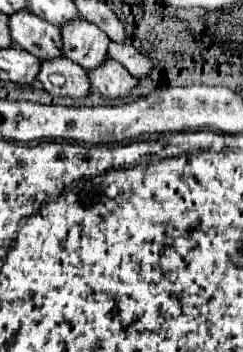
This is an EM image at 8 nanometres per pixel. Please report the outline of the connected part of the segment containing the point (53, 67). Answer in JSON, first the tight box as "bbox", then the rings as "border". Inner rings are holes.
{"bbox":[37,58,91,98],"border":[[[55,58],[51,62],[41,64],[41,72],[37,80],[43,84],[43,88],[49,94],[65,96],[65,98],[85,98],[91,94],[91,82],[87,76],[87,70],[83,70],[79,64],[67,58]],[[53,78],[63,78],[63,86],[57,86]]]}

